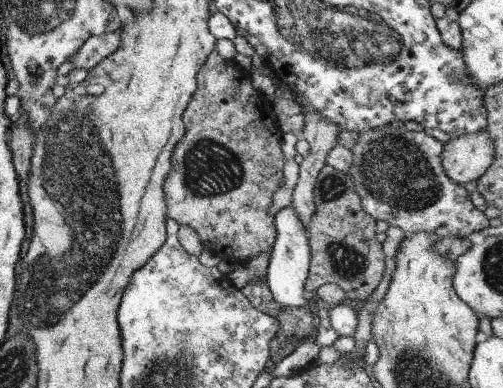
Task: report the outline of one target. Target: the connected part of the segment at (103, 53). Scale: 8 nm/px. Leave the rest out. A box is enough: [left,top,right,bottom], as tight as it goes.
[68,31,120,70]

